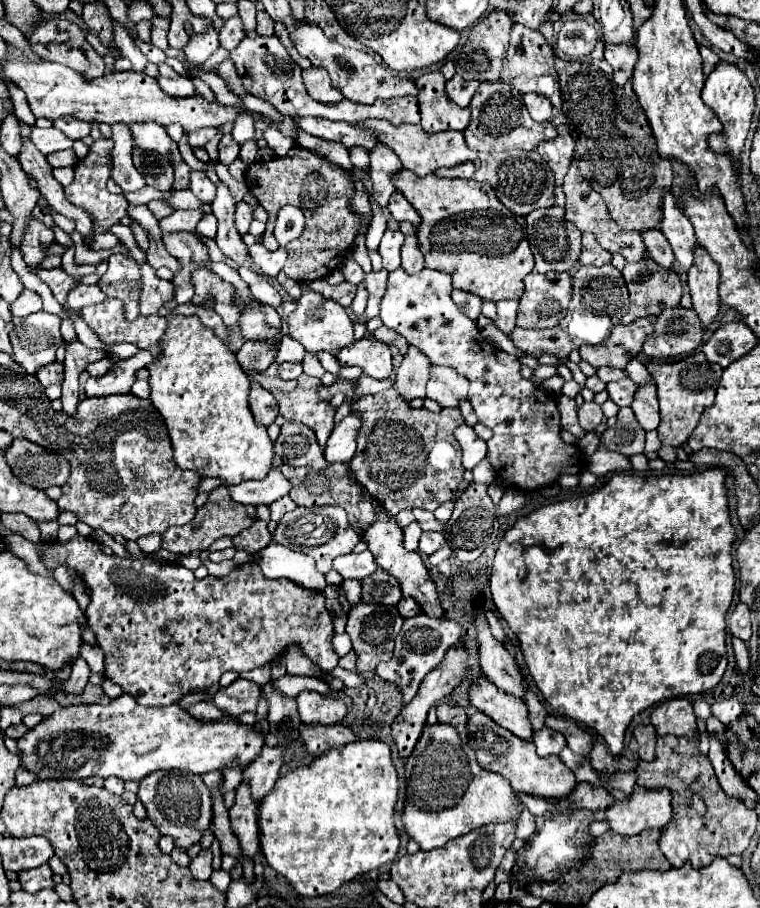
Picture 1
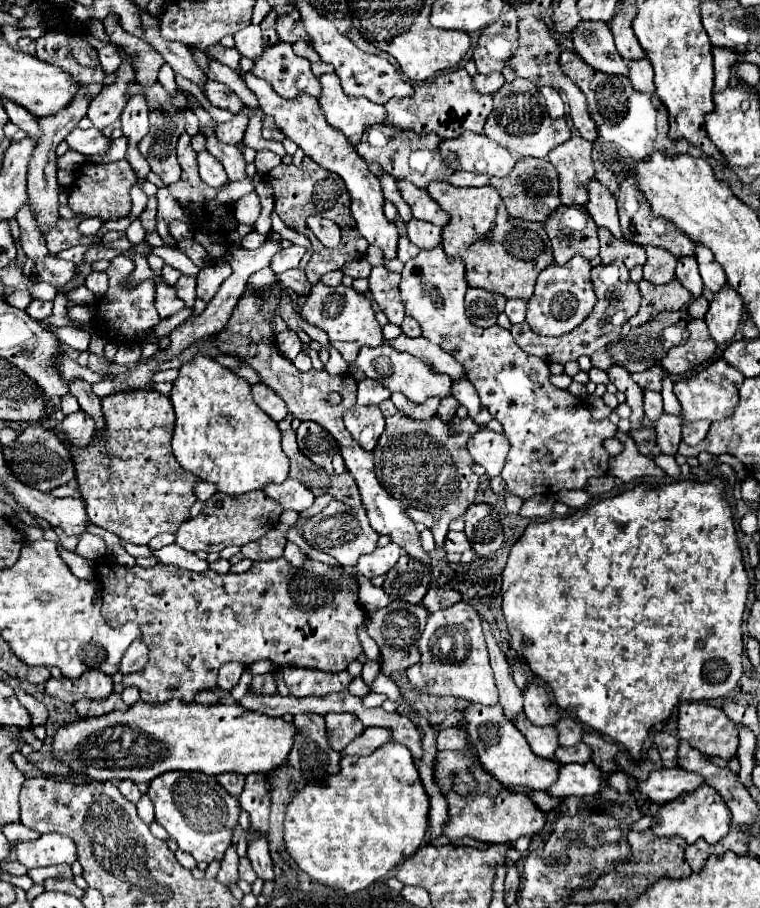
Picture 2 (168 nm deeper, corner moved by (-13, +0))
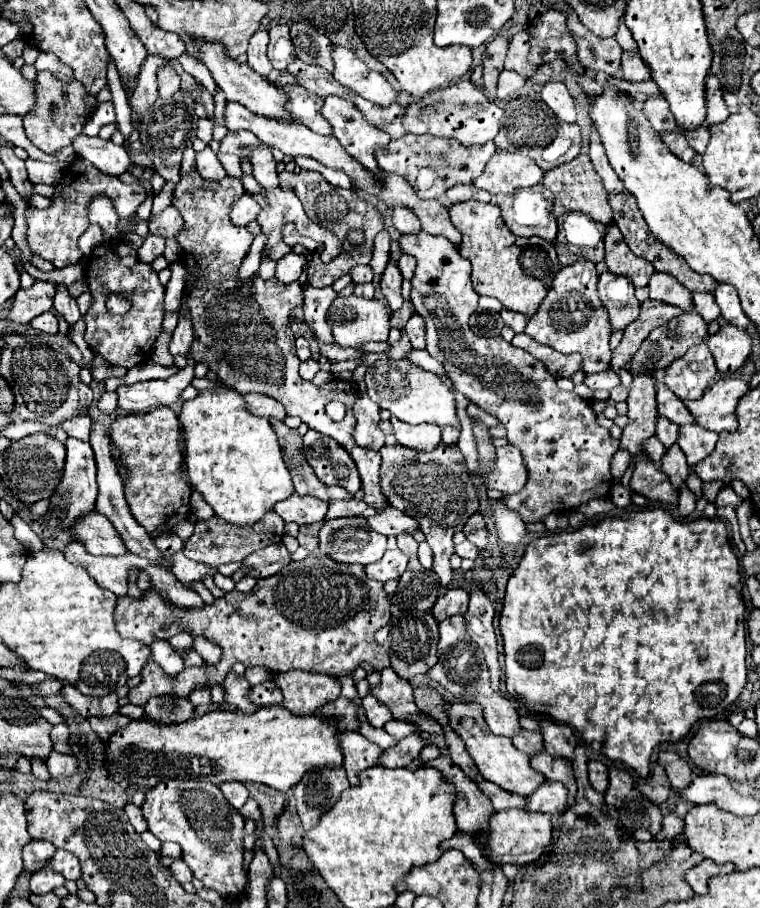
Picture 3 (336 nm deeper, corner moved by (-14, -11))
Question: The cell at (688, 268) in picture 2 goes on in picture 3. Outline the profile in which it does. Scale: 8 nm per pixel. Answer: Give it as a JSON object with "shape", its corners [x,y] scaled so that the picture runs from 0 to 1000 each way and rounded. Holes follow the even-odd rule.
{"shape":[[[912,322],[912,337],[914,341],[925,348],[928,355],[936,355],[936,352],[943,352],[946,350],[946,337],[941,335],[941,328],[936,322]]]}

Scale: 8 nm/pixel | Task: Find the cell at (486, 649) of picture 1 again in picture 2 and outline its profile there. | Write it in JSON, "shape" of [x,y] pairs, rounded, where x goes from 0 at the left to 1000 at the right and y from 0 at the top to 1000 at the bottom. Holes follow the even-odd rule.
{"shape":[[[703,754],[692,757],[689,781],[692,781],[692,790],[708,801],[732,798],[737,792],[737,783],[726,776],[724,768],[718,765],[718,761],[713,757],[703,757]]]}

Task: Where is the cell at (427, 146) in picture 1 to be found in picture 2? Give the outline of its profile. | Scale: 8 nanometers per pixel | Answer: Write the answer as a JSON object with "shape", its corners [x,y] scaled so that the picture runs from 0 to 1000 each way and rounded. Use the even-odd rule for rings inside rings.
{"shape":[[[611,146],[603,153],[592,153],[587,155],[587,160],[582,160],[582,164],[587,164],[587,171],[592,169],[592,164],[603,169],[603,173],[608,175],[608,182],[605,182],[608,188],[634,191],[645,195],[647,193],[666,195],[684,177],[684,173],[658,162],[639,149],[624,149],[624,146]]]}

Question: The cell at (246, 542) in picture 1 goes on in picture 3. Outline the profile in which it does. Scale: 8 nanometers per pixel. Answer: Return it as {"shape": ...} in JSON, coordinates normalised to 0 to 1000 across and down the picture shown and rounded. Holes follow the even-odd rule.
{"shape":[[[364,597],[325,612],[325,617],[317,619],[317,628],[320,632],[333,634],[333,637],[351,637],[357,632],[364,632],[380,619],[383,615],[380,615],[378,604],[370,597]]]}

